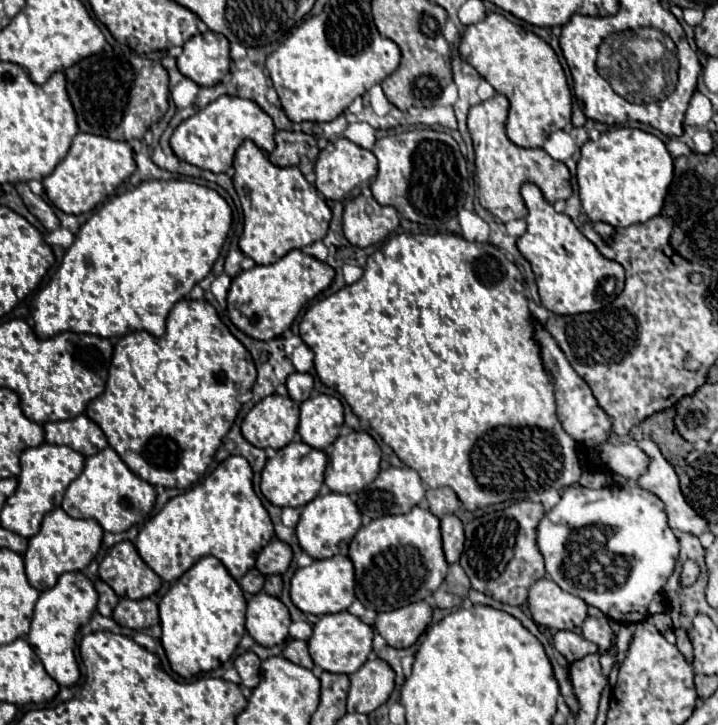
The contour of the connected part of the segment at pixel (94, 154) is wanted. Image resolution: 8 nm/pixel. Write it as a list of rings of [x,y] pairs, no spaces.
[[[79,132],[59,166],[43,180],[47,198],[65,214],[85,214],[101,204],[107,196],[115,192],[117,186],[125,182],[135,172],[137,164],[133,160],[133,148],[127,142],[117,142],[111,138]]]

